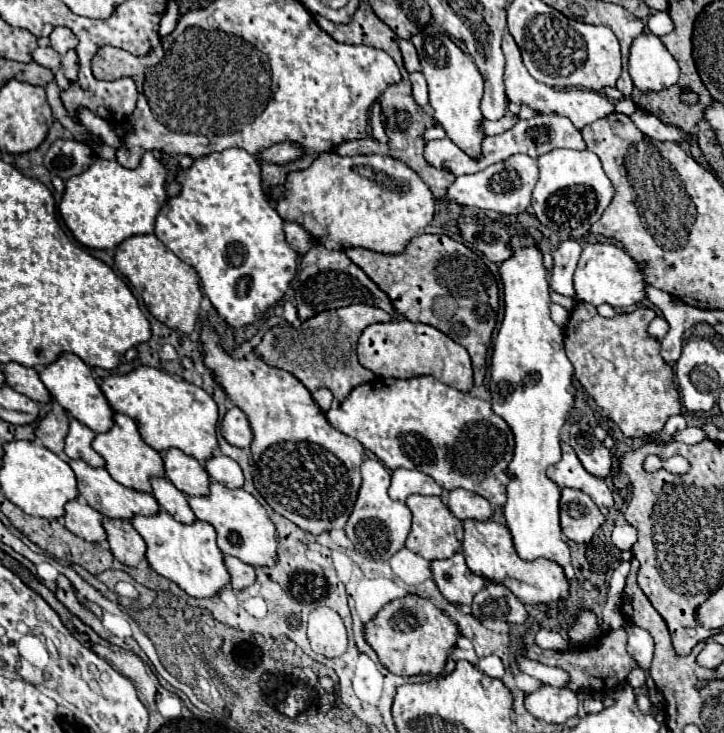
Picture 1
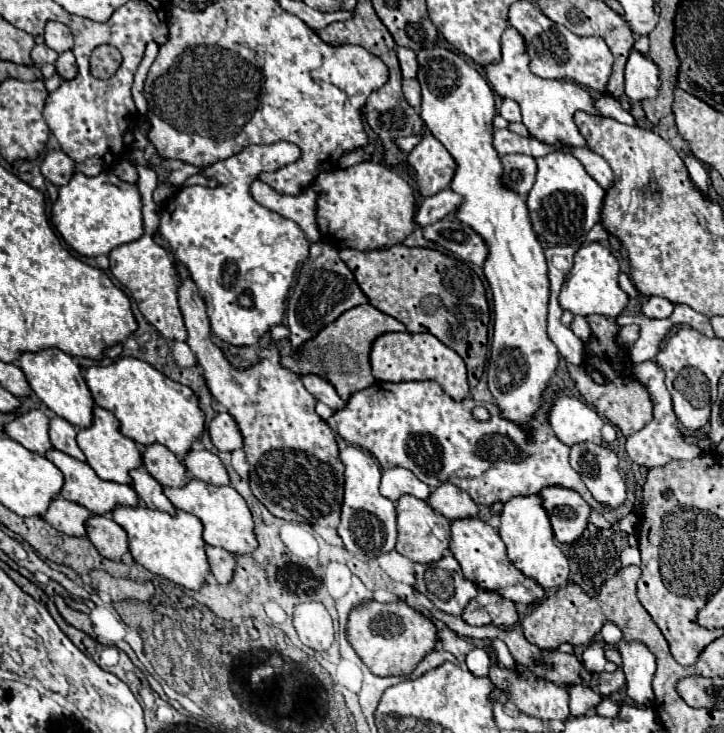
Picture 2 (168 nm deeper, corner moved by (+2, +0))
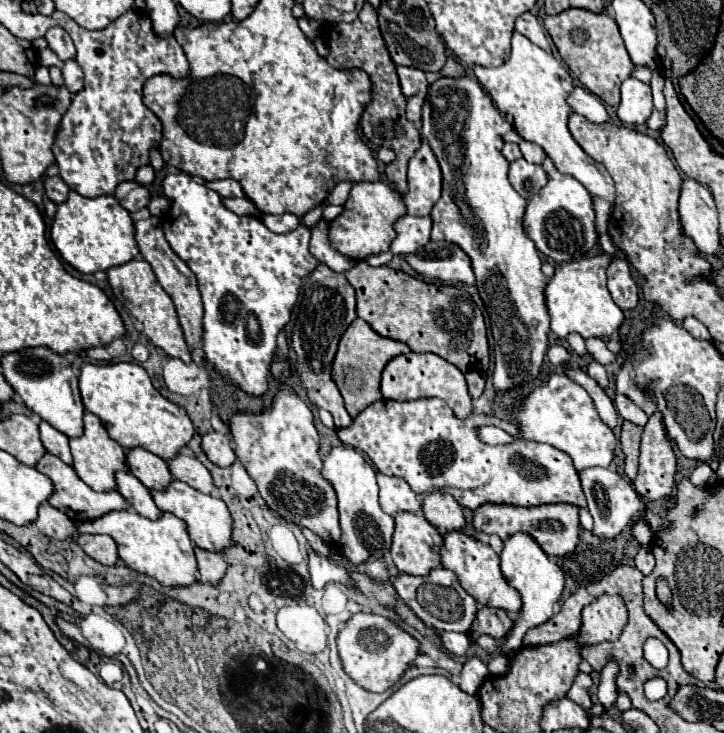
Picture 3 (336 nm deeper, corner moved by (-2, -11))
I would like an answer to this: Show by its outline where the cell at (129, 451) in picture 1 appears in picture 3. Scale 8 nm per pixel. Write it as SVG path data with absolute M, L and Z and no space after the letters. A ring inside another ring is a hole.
M85 412L85 432L79 438L71 438L71 454L73 454L73 468L79 474L79 478L89 484L95 492L111 492L117 490L117 480L115 480L115 472L119 470L129 470L127 466L127 456L125 450L109 438L103 422L91 414Z

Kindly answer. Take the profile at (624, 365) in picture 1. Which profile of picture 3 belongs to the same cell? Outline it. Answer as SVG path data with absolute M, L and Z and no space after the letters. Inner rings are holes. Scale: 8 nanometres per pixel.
M623 422L623 432L621 432L621 446L625 454L625 474L635 480L637 472L637 458L639 458L639 440L643 434L643 426L637 426L633 422Z

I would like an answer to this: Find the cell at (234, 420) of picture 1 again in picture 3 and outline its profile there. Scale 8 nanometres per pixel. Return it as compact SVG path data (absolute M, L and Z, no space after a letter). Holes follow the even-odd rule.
M215 430L207 432L203 436L201 446L203 446L207 458L217 466L231 466L237 460L233 446L231 446L231 440L221 432L215 432Z

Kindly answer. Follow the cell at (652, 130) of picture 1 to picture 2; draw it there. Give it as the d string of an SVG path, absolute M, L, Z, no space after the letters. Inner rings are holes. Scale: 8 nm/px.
M601 93L597 95L595 99L595 109L599 109L599 113L603 117L611 117L611 119L617 119L621 123L627 123L627 125L635 125L635 117L631 113L627 113L617 99L613 99L609 93Z

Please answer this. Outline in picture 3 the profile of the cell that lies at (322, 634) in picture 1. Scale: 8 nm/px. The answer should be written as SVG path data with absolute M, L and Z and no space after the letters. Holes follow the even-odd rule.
M295 604L281 608L277 612L277 626L299 652L317 654L327 648L327 624L311 606Z

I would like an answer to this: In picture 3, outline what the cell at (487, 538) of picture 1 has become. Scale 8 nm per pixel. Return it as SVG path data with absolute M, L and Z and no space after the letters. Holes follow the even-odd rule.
M447 532L445 542L441 548L441 564L447 570L453 570L461 582L461 586L479 602L493 606L493 608L503 608L505 612L519 612L523 608L523 600L519 592L505 580L501 572L501 560L493 552L491 546L463 534L463 532Z

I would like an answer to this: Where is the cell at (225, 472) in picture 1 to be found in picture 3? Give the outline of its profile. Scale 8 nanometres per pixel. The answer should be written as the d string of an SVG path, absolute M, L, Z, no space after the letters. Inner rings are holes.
M177 454L167 464L169 464L169 470L171 470L173 478L177 478L181 482L187 482L189 486L193 486L195 490L199 490L203 494L211 494L217 488L213 478L211 478L211 472L197 458Z

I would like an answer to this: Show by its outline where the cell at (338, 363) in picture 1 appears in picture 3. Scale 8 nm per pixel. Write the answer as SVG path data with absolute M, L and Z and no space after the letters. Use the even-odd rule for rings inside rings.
M355 318L349 328L345 330L345 334L339 340L339 348L333 360L333 370L331 370L331 378L337 384L343 400L345 400L345 408L347 412L355 418L363 408L367 408L369 404L373 404L375 400L381 400L381 390L379 390L379 380L381 380L381 370L385 368L385 364L395 356L395 354L405 354L409 352L409 346L393 340L393 338L385 338L381 334L377 334L365 320Z

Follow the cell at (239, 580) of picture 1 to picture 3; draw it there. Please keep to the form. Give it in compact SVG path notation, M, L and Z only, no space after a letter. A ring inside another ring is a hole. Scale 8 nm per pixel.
M195 548L195 556L197 556L197 570L201 576L201 582L217 586L227 572L227 562L223 554Z

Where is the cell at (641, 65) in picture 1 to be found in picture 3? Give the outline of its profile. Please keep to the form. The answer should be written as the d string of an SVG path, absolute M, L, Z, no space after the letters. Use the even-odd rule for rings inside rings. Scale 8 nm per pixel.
M629 76L621 84L621 104L617 108L617 116L623 124L641 126L653 112L653 96L651 86Z

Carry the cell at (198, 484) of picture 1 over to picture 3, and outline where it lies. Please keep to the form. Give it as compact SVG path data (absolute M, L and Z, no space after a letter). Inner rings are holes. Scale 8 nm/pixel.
M145 448L127 450L127 464L129 472L137 476L149 490L165 490L173 482L167 462Z

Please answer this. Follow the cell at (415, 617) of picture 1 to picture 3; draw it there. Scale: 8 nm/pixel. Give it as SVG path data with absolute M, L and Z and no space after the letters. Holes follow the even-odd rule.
M369 612L351 616L337 636L337 648L345 672L369 692L385 692L395 686L419 656L419 642L407 630L385 616Z

